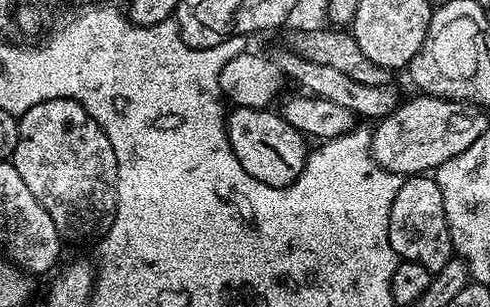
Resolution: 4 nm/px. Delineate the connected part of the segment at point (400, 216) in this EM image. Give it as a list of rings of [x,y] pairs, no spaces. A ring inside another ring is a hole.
[[[409,176],[402,181],[399,196],[395,196],[395,204],[391,204],[389,239],[398,259],[423,264],[433,275],[455,257],[447,216],[443,212],[443,192],[439,192],[436,177]]]

